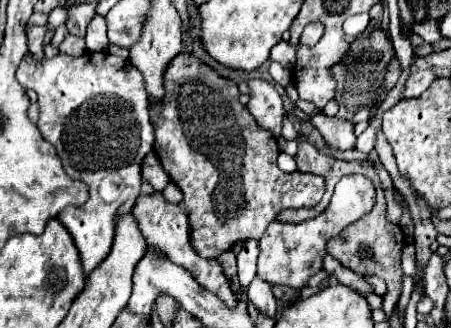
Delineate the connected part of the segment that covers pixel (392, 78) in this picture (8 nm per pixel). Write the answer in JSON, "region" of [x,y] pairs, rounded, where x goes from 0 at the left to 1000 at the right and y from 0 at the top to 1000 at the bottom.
{"region":[[[869,189],[869,195],[860,201],[856,238],[851,238],[851,274],[865,274],[865,268],[878,256],[882,232],[887,232],[887,195],[882,195],[882,189]]]}

